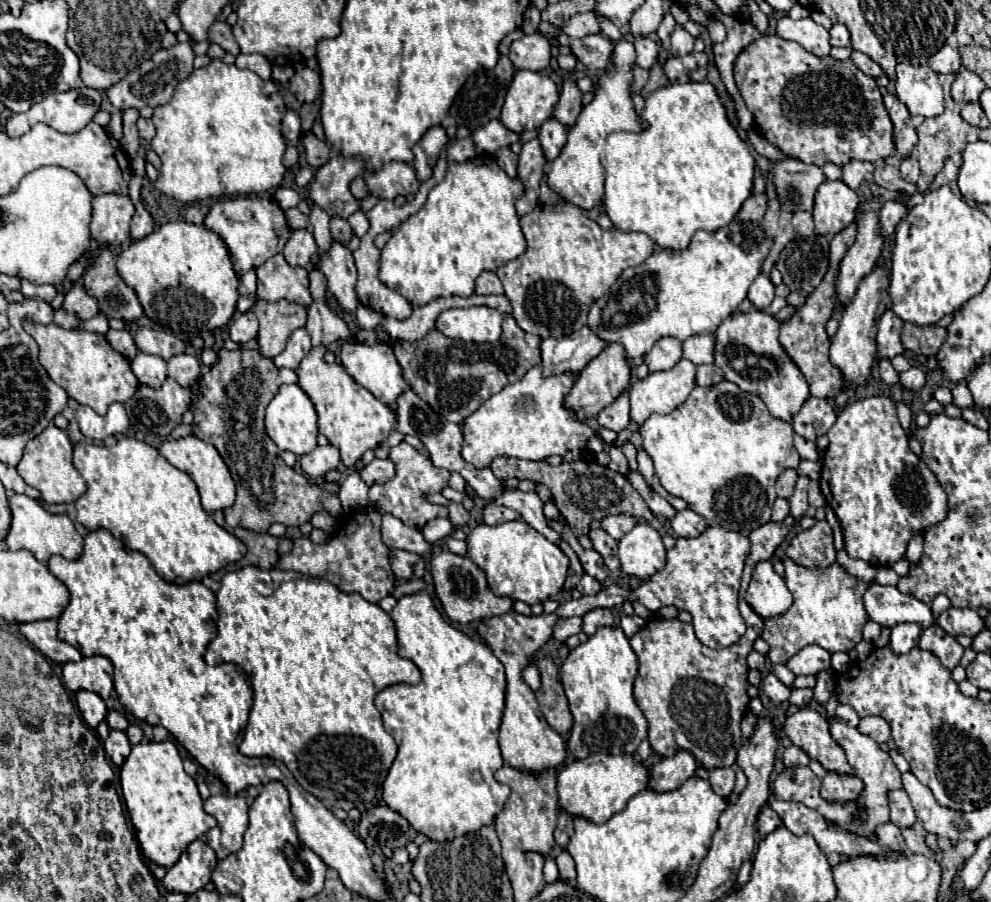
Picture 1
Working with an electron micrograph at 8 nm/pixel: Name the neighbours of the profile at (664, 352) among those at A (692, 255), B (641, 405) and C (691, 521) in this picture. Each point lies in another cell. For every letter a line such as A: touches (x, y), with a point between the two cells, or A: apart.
A: touches (659, 339)
B: touches (667, 369)
C: apart

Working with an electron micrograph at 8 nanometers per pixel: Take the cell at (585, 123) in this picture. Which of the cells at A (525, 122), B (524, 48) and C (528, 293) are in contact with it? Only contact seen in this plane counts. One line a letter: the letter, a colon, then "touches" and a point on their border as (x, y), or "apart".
A: apart
B: apart
C: touches (573, 205)

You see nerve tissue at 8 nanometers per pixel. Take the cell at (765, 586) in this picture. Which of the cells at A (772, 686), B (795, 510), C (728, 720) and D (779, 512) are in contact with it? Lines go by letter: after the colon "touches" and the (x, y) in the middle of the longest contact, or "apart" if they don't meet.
A: apart
B: apart
C: touches (748, 586)
D: apart

